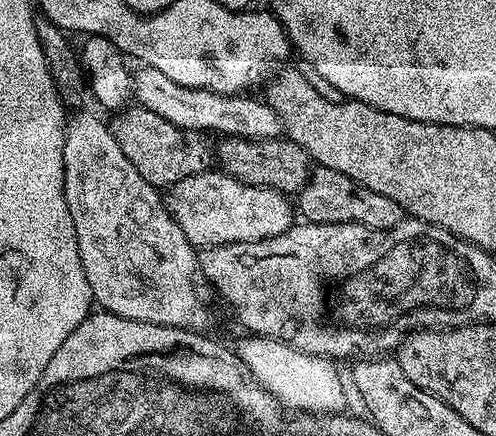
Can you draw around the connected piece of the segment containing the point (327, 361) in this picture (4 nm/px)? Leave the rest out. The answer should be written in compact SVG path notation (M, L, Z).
M248 336L238 347L238 353L252 375L289 411L334 414L345 409L344 386L340 383L337 363L333 359L304 354L286 342L259 336Z

